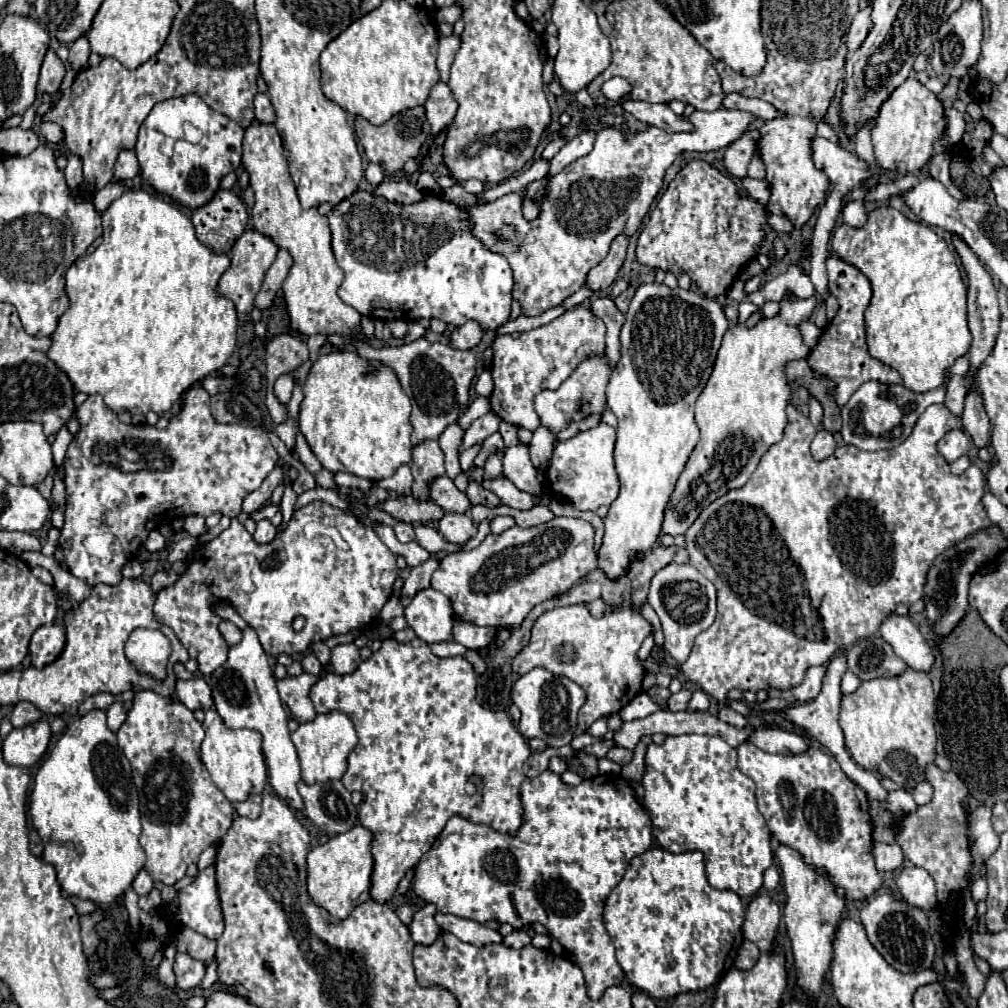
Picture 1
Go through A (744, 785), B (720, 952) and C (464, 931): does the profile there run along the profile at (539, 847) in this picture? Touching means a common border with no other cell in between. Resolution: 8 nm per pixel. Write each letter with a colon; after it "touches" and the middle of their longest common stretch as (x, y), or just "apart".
A: touches (650, 818)
B: touches (603, 911)
C: touches (461, 917)

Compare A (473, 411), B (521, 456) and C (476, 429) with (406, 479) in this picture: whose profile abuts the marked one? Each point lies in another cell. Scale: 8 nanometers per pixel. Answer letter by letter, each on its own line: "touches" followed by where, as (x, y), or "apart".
A: apart
B: apart
C: apart

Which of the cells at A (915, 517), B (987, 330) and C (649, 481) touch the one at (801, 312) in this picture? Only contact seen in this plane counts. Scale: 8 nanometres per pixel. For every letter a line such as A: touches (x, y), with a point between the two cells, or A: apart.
A: touches (752, 472)
B: apart
C: touches (698, 429)

